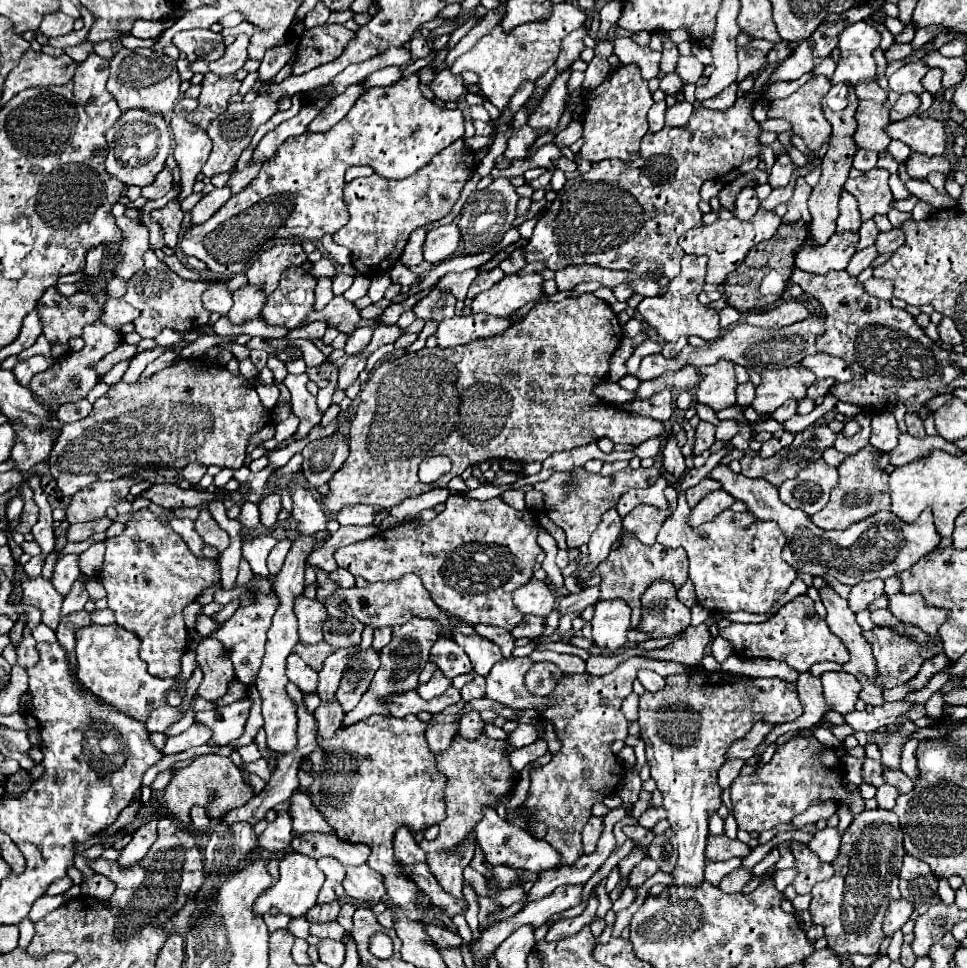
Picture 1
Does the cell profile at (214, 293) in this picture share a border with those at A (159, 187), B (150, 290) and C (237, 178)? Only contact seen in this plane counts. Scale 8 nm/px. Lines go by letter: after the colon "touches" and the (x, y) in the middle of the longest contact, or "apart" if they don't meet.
A: apart
B: touches (201, 300)
C: apart

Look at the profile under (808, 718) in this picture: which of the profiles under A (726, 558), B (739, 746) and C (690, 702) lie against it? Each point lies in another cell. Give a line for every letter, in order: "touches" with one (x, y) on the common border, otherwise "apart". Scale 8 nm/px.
A: apart
B: touches (762, 741)
C: touches (801, 706)

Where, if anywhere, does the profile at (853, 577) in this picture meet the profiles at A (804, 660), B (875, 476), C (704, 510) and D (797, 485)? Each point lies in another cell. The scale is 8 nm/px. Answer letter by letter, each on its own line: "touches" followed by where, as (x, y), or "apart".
A: apart
B: touches (850, 525)
C: touches (728, 493)
D: touches (790, 505)

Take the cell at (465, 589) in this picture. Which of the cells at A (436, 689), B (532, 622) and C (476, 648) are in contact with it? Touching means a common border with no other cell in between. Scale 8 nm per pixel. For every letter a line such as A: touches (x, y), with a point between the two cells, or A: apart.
A: apart
B: touches (517, 623)
C: touches (465, 622)

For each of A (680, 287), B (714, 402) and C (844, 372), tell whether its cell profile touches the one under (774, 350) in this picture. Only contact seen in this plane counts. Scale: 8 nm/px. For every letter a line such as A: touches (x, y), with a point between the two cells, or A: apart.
A: touches (717, 338)
B: touches (718, 361)
C: touches (807, 356)

